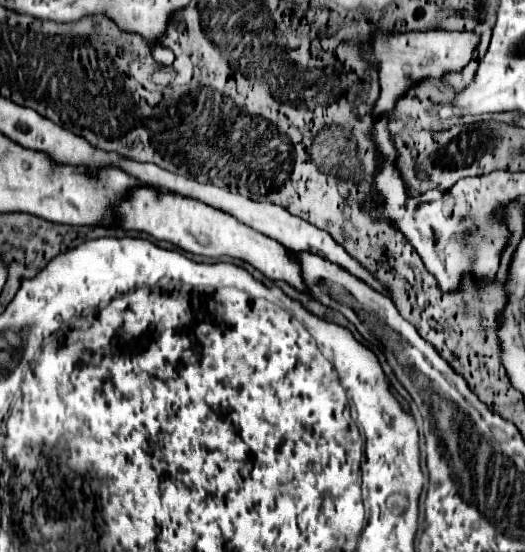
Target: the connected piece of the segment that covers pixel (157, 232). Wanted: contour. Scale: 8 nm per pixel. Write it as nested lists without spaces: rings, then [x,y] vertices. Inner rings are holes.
[[[137,188],[135,192],[129,194],[127,202],[119,206],[121,214],[121,226],[123,230],[135,230],[135,232],[145,232],[157,240],[171,242],[185,252],[207,256],[207,258],[219,258],[219,256],[229,256],[243,260],[251,264],[255,270],[259,270],[265,278],[271,282],[287,282],[301,294],[309,294],[307,284],[303,282],[303,272],[299,266],[299,260],[279,242],[273,238],[267,238],[265,234],[251,230],[243,222],[237,222],[231,214],[219,212],[199,200],[193,198],[181,198],[177,194],[157,194],[155,190],[141,190]]]

